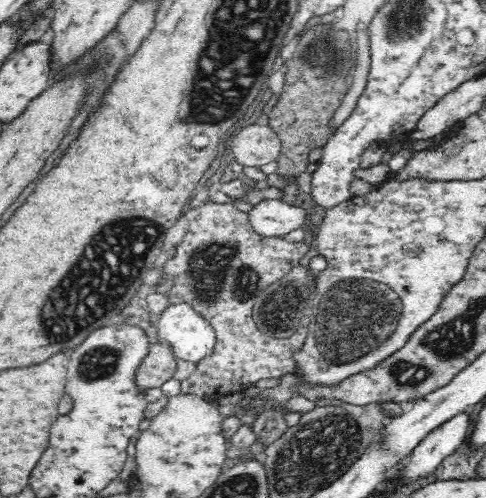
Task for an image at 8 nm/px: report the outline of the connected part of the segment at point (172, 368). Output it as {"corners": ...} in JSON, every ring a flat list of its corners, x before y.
{"corners":[[164,342,150,345,148,354,140,361,135,372,135,385,146,392,168,382,176,372,176,358]]}

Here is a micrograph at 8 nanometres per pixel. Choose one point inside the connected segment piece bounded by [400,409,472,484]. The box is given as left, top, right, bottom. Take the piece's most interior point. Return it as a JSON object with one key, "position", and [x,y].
{"position":[442,442]}

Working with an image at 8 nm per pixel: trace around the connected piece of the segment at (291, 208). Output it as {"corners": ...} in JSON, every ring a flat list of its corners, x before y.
{"corners":[[276,199,262,201,248,213,252,228,266,238,283,238,294,230,308,227,308,216,306,208]]}

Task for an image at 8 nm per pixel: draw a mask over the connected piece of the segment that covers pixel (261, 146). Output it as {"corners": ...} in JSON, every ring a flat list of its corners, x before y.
{"corners":[[258,123,244,127,230,140,230,157,238,164,245,166,264,166,277,160,281,151,281,142,278,135,270,126]]}

